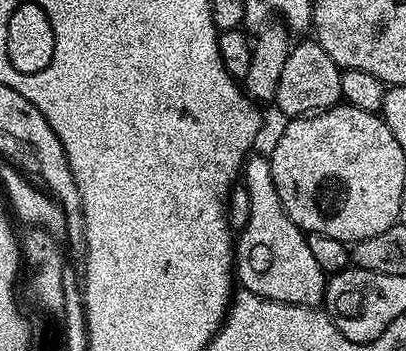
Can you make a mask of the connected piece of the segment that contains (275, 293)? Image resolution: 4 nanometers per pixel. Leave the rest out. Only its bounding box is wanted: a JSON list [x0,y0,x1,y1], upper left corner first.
[234,156,328,307]

